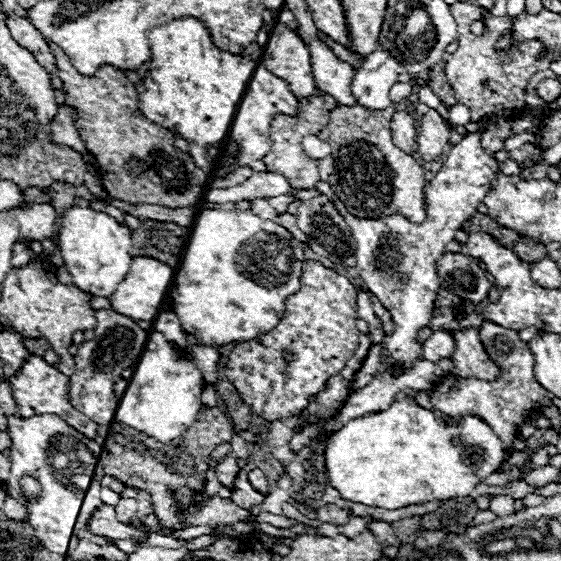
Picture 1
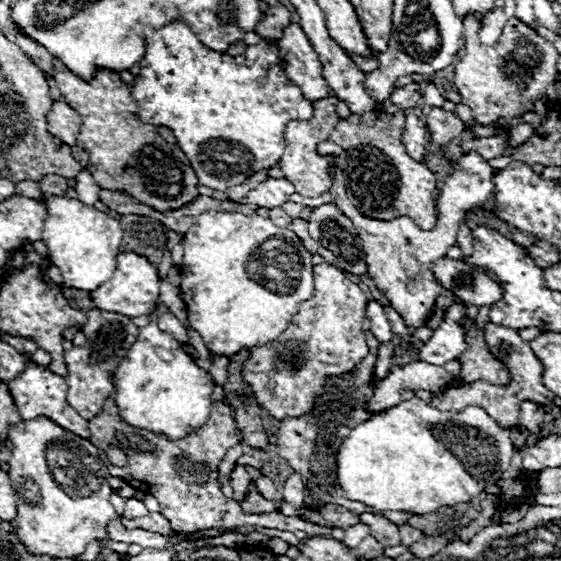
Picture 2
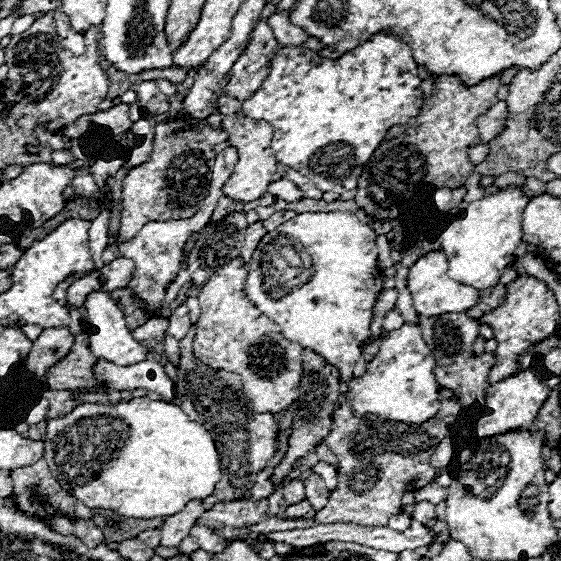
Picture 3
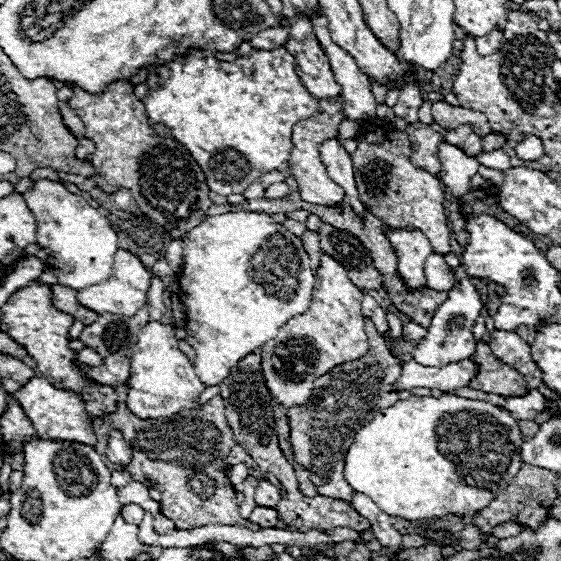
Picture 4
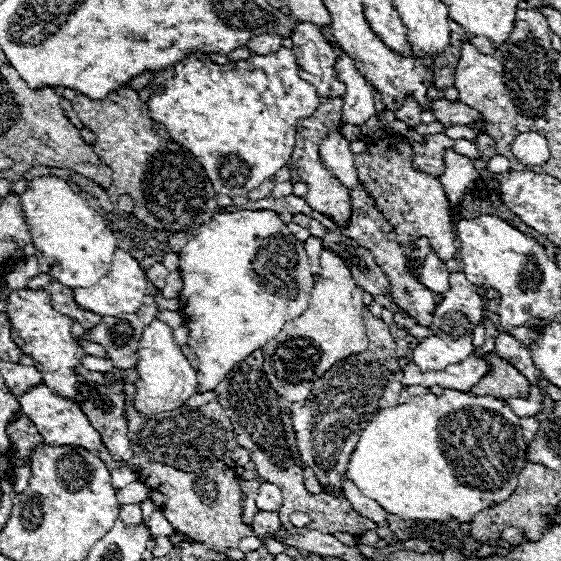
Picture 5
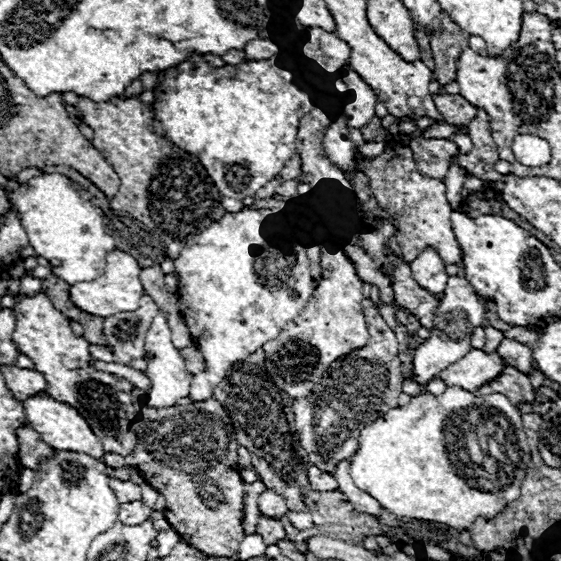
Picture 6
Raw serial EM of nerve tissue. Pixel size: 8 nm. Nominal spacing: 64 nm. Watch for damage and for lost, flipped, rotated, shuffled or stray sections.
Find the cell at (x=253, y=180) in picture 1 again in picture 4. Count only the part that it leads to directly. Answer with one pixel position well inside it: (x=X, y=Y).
(x=277, y=190)

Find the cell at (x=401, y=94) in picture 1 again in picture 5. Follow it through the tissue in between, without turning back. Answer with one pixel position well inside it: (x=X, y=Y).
(x=410, y=114)

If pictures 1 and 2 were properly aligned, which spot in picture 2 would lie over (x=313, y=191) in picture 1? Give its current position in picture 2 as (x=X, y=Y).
(x=320, y=194)

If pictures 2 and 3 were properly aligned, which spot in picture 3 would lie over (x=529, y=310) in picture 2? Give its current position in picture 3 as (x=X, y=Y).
(x=31, y=310)

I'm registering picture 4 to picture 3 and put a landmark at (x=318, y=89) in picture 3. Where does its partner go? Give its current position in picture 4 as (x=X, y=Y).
(x=242, y=89)

